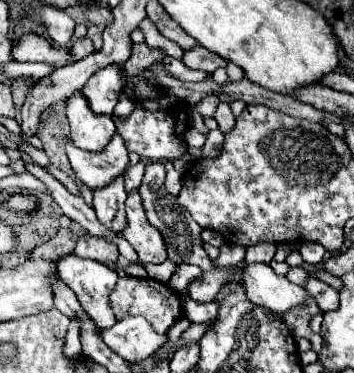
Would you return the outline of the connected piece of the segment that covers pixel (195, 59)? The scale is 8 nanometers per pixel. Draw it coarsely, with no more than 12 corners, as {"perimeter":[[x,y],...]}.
{"perimeter":[[201,45],[185,51],[183,63],[189,69],[207,73],[227,67],[223,57]]}

